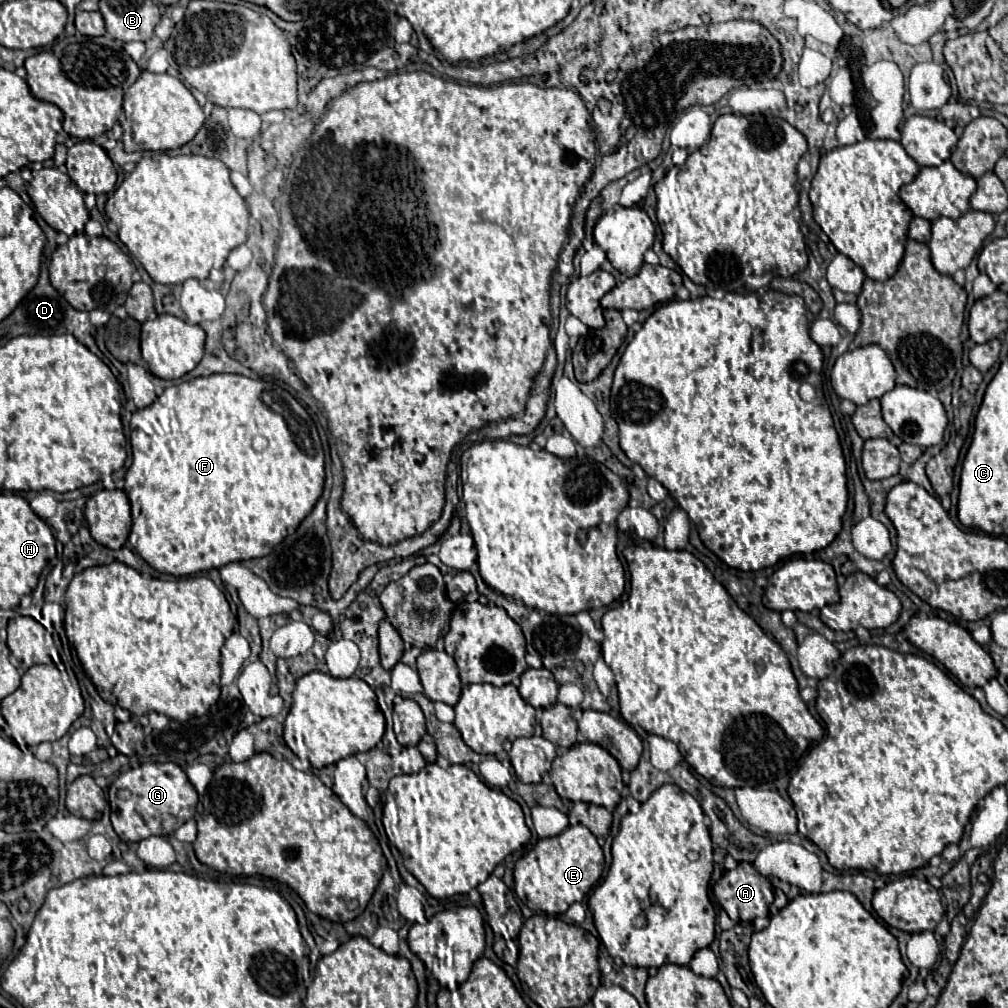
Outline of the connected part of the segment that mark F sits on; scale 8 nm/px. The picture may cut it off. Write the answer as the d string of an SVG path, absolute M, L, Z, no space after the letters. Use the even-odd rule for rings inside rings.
M220 373L209 377L195 377L191 381L183 381L175 387L165 389L165 393L145 409L139 409L131 417L131 449L133 449L133 463L125 475L125 493L131 501L133 513L133 529L129 539L133 539L135 551L157 571L183 577L195 575L209 569L221 569L233 561L247 561L269 555L289 533L293 533L299 523L311 513L313 505L323 493L325 481L325 453L323 445L315 427L315 421L307 413L307 409L283 387L263 379L249 379L239 374Z

